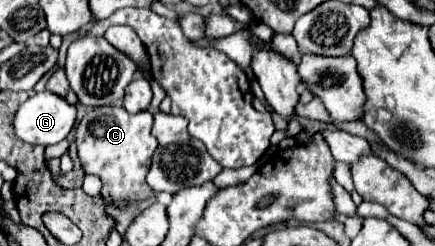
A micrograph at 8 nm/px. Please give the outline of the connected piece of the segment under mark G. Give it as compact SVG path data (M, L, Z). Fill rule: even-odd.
M38 92L30 96L16 112L16 136L30 144L58 144L68 136L76 122L76 106L58 98L54 92Z

